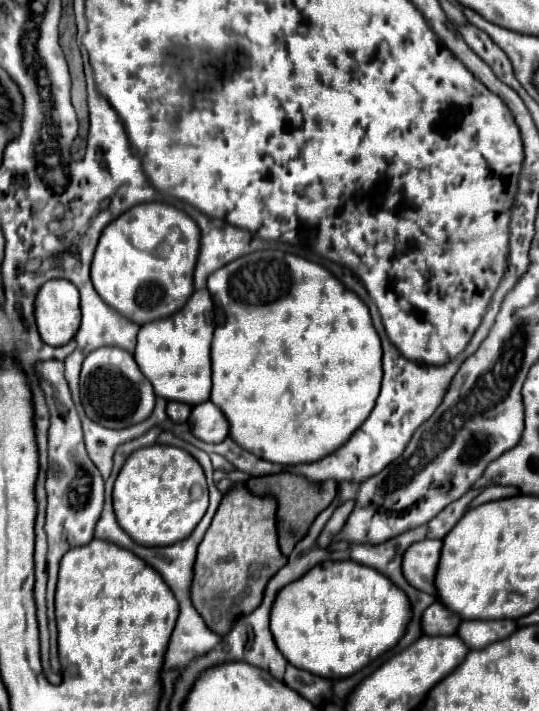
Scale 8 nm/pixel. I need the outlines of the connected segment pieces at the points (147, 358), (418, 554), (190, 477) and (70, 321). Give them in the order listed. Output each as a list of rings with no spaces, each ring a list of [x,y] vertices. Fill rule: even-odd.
[[[195,290],[189,302],[163,320],[141,326],[137,336],[135,360],[141,372],[151,380],[155,394],[167,401],[191,406],[209,400],[211,392],[211,340],[215,330],[215,302],[209,290]]]
[[[421,540],[411,544],[403,554],[403,576],[421,592],[435,594],[433,578],[441,554],[441,540]]]
[[[153,444],[133,452],[113,488],[113,508],[119,526],[143,546],[169,546],[191,534],[209,506],[209,492],[203,468],[177,446]]]
[[[49,280],[39,290],[35,318],[45,344],[65,346],[81,324],[79,290],[67,280]]]

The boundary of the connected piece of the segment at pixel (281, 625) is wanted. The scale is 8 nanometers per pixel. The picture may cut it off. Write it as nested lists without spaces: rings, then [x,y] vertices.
[[[327,560],[277,592],[269,628],[289,664],[337,680],[365,668],[393,648],[409,620],[407,596],[387,576],[353,560]]]

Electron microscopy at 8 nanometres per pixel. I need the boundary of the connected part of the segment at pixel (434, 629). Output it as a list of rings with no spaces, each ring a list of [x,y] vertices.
[[[433,602],[421,616],[421,630],[425,636],[451,636],[457,632],[459,616],[449,612],[443,604]]]

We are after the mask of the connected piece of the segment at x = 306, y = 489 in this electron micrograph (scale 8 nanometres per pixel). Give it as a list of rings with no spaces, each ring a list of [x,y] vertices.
[[[281,472],[281,474],[271,474],[271,476],[259,476],[259,478],[249,478],[247,480],[247,488],[253,494],[271,494],[277,498],[279,502],[279,510],[277,510],[277,530],[279,530],[279,548],[285,556],[291,554],[291,550],[295,548],[295,544],[307,534],[309,526],[313,524],[315,516],[327,508],[327,504],[331,504],[331,500],[337,494],[337,482],[335,480],[325,480],[325,482],[311,482],[305,476],[299,474],[289,474],[289,472]]]

